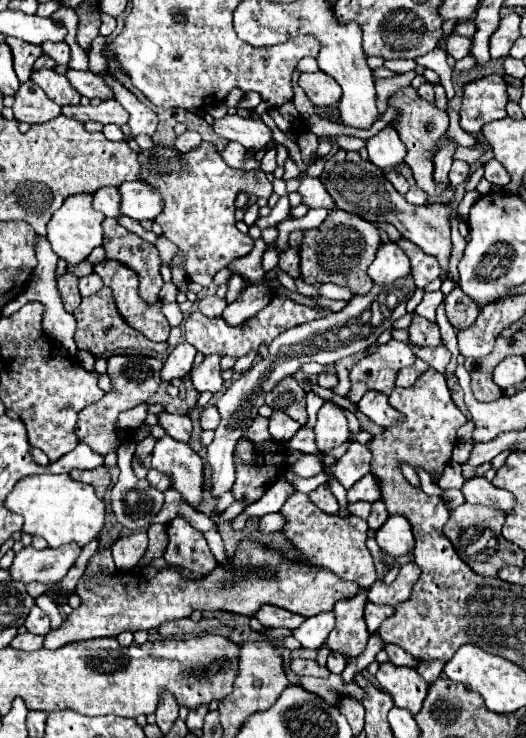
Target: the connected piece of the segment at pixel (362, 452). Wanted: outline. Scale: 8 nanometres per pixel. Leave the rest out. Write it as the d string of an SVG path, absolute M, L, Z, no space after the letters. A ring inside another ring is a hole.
M352 441L348 453L340 457L336 465L330 465L328 469L332 471L332 475L340 481L344 489L350 489L358 479L370 473L370 461L372 461L370 449L358 441Z

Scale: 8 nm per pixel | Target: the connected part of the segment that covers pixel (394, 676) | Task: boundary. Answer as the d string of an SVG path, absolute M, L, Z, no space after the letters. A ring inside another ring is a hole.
M386 661L380 665L376 679L380 687L392 695L396 707L404 707L412 715L416 715L422 709L424 697L428 693L428 685L420 679L416 669L396 667L394 663Z

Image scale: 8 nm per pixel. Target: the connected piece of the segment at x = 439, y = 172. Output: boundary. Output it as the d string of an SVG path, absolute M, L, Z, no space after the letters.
M448 139L448 141L444 143L444 147L436 153L436 169L434 169L436 181L448 183L448 171L450 171L450 167L452 167L456 149L458 149L458 143L454 143L452 139Z

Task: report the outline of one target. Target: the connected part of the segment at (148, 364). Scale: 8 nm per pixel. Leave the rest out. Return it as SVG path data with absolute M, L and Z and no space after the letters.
M112 355L112 357L108 357L106 373L112 381L112 389L108 393L104 393L104 397L100 401L84 407L84 411L78 413L76 437L102 457L106 457L112 449L118 449L118 447L126 445L128 441L134 441L136 431L120 429L116 425L118 415L122 411L128 411L128 409L144 403L146 399L150 399L156 393L158 385L162 383L160 369L162 369L162 361L156 357L144 357L144 355Z

